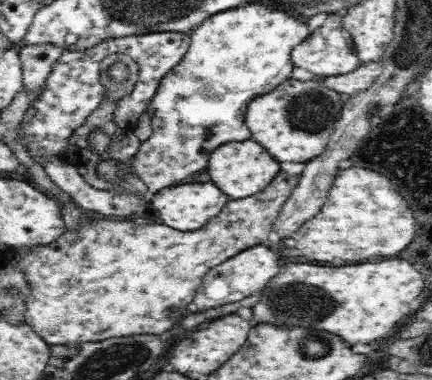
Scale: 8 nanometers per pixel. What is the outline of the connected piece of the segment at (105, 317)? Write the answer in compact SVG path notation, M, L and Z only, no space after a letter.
M280 171L272 183L268 184L268 187L264 188L264 191L260 191L258 195L252 195L248 199L238 199L238 201L230 201L224 211L208 221L204 227L196 229L196 231L186 231L186 233L180 233L168 225L138 225L134 231L132 231L132 221L112 221L112 217L102 217L101 220L82 220L81 226L77 230L66 230L56 241L49 243L48 245L41 245L33 250L28 250L26 255L22 256L22 259L17 263L21 272L24 273L24 278L28 282L30 287L30 294L25 297L25 322L32 327L32 329L46 340L50 346L65 345L66 347L74 347L76 343L86 342L100 342L108 337L128 337L128 335L140 335L140 333L148 333L148 335L160 335L168 329L172 329L182 317L184 313L188 311L188 303L194 299L194 293L198 289L198 285L202 283L204 275L216 267L219 263L224 263L229 257L239 254L240 251L247 250L248 248L260 245L262 243L268 243L268 235L273 230L273 223L280 213L280 209L284 205L284 202L290 197L292 190L298 183L299 175L288 176L284 171Z

